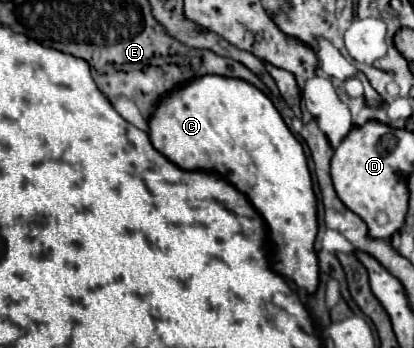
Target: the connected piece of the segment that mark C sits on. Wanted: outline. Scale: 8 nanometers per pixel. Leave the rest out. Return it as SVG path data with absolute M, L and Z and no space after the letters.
M200 76L200 80L192 80L192 84L184 84L180 92L172 92L168 100L160 100L156 112L152 112L152 120L148 120L148 134L152 138L154 132L154 148L172 160L176 166L184 170L212 170L224 176L230 184L234 184L246 198L256 206L256 210L264 216L270 238L274 242L274 270L288 280L292 280L298 288L304 288L308 294L318 288L318 258L314 252L314 238L318 232L316 224L316 196L312 190L312 178L306 164L304 150L294 134L288 130L280 112L272 104L272 100L240 78L228 76Z

